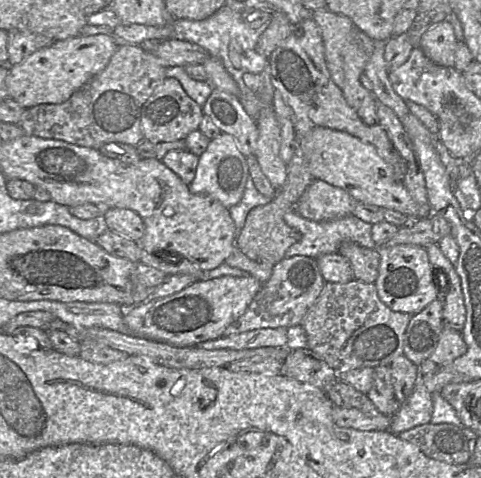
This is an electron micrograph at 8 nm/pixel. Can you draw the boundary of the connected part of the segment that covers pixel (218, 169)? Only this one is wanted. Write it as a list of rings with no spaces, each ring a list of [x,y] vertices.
[[[221,133],[210,141],[205,152],[199,156],[195,177],[188,186],[191,193],[209,195],[229,209],[241,201],[249,178],[246,156],[239,150],[235,138]]]

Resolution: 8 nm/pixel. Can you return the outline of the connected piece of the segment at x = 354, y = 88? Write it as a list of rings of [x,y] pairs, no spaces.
[[[328,9],[314,10],[311,17],[320,27],[324,44],[327,68],[335,84],[340,88],[348,105],[367,125],[377,124],[377,101],[371,91],[360,83],[373,50],[374,42],[362,32],[348,17],[330,12]]]

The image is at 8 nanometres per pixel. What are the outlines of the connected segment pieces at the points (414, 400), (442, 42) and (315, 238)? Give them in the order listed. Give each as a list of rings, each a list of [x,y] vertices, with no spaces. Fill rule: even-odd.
[[[418,365],[418,375],[411,394],[401,404],[392,417],[390,431],[399,435],[401,432],[431,422],[433,413],[432,393],[424,386],[423,374]]]
[[[444,20],[432,25],[422,35],[418,48],[431,62],[453,68],[457,44],[452,25]]]
[[[293,209],[285,213],[284,221],[300,233],[300,239],[287,249],[286,257],[303,255],[317,259],[322,255],[338,252],[343,242],[353,242],[370,249],[377,246],[371,237],[372,224],[362,221],[353,214],[335,220],[317,222],[302,217]]]

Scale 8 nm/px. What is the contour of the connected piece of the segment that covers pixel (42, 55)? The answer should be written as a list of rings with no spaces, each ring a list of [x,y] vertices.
[[[109,34],[79,35],[54,41],[20,63],[8,66],[5,84],[9,96],[24,109],[39,104],[62,103],[107,66],[118,46]]]

